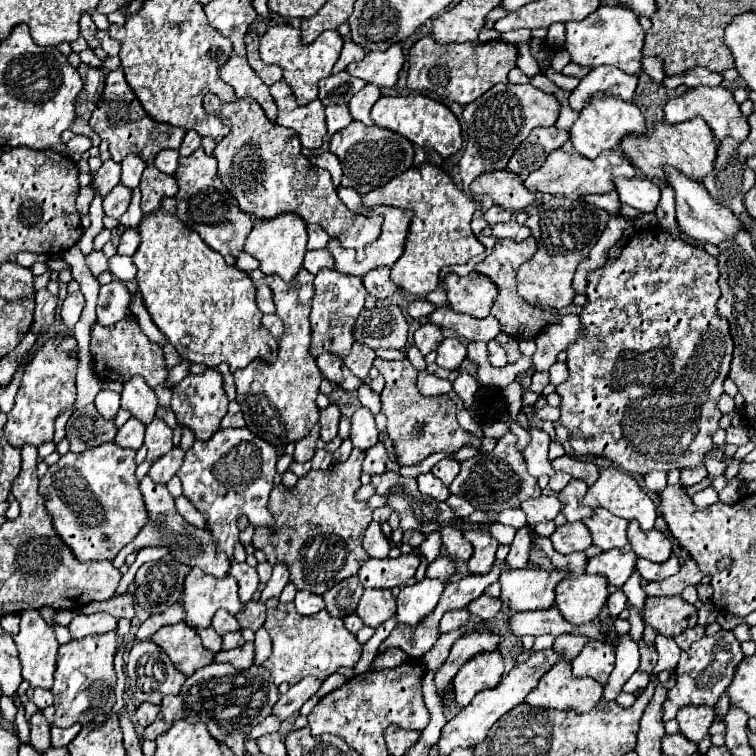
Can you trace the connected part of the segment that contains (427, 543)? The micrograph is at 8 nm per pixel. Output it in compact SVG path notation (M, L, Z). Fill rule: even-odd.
M441 528L429 534L419 549L425 555L428 564L434 561L439 555L442 544L440 544Z

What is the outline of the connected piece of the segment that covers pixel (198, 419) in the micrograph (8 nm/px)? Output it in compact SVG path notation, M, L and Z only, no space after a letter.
M207 368L203 374L187 374L173 390L173 398L171 398L171 410L177 416L177 422L181 426L187 426L195 432L197 440L209 440L213 436L213 432L219 430L219 424L223 420L223 416L227 414L227 396L223 390L223 378L215 368Z

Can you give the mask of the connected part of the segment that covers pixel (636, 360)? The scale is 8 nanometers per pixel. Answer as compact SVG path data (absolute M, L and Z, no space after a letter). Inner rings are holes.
M657 227L651 228L651 236L631 236L619 258L587 276L587 302L579 314L583 338L567 346L569 378L555 388L561 396L561 424L569 430L575 454L603 456L631 474L703 464L721 418L717 400L733 354L729 322L717 310L717 280L717 258Z

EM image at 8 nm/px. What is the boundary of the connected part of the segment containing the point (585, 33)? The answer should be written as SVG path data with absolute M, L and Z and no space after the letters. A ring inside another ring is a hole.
M599 6L585 20L567 22L565 30L565 50L571 54L571 60L575 64L589 68L611 64L625 70L627 74L639 74L645 32L633 10L627 10L625 6Z

